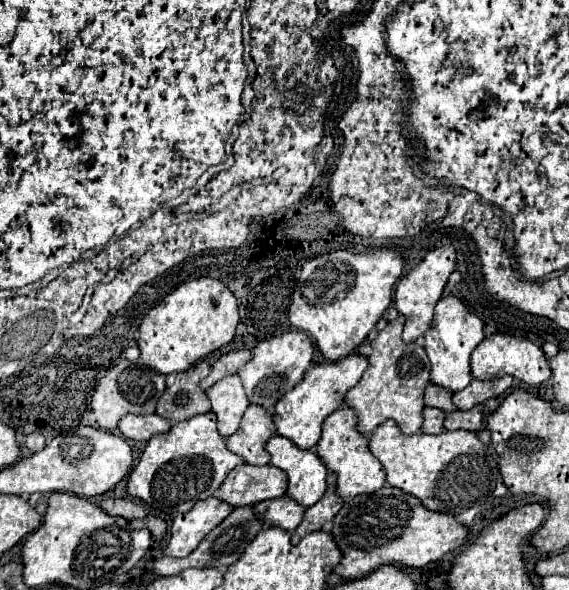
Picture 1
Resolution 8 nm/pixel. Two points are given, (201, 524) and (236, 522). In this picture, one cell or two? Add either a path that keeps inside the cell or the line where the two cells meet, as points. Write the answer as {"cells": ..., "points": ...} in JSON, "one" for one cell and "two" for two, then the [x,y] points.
{"cells":"two","points":[[163,555],[185,558],[198,547],[198,544],[206,537],[208,532],[222,524],[235,509]]}

